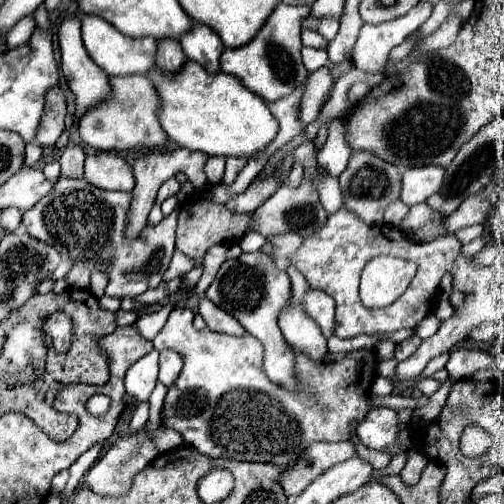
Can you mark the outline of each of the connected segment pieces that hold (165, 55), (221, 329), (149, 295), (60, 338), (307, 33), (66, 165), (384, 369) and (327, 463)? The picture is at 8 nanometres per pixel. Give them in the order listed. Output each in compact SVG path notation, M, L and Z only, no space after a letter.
M158 41L158 53L156 53L158 69L166 73L176 73L184 61L186 61L186 55L178 41Z
M206 297L200 299L198 305L198 313L202 315L202 319L206 321L210 331L218 331L218 333L228 333L228 335L236 335L242 337L246 331L242 329L242 325L238 325L238 321L234 321L234 317L230 317L226 311L218 309L212 301L208 301Z
M162 285L155 289L147 290L146 292L136 296L134 300L142 305L152 305L162 302L168 296Z
M54 313L44 325L44 331L54 339L54 349L60 353L64 353L70 347L72 329L72 321L62 313Z
M302 29L301 38L302 43L308 45L308 47L316 47L316 49L326 49L328 47L328 41L315 31Z
M68 145L64 147L60 155L60 165L62 165L62 177L74 177L80 179L84 173L84 151L80 145Z
M388 359L388 361L380 361L378 363L378 375L382 375L382 377L388 377L388 379L394 379L394 373L396 373L396 365L398 365L398 361L396 359Z
M340 441L340 443L312 443L306 453L296 461L296 467L292 471L284 471L280 475L280 483L286 495L298 497L318 473L324 473L332 465L346 461L356 455L352 441Z

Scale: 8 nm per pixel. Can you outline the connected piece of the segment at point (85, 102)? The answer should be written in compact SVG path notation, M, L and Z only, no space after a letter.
M66 15L62 19L62 23L58 25L58 43L60 43L60 53L62 53L62 65L60 67L62 67L62 73L66 77L70 91L75 95L74 123L77 123L82 113L86 113L92 105L100 103L102 97L106 97L110 93L108 75L88 57L88 53L82 45L82 37L80 37L80 19L76 15Z

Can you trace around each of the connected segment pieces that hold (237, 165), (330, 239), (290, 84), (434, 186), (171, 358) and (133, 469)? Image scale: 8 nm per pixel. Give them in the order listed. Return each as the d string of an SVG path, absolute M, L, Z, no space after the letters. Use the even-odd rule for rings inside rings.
M228 157L228 159L226 159L226 173L224 173L222 183L224 183L224 185L232 185L234 179L238 177L238 173L242 171L242 167L246 165L246 161L248 161L248 159L244 159L244 157Z
M346 207L330 213L326 225L302 239L300 249L288 257L288 263L294 265L308 281L312 289L328 293L336 301L336 337L348 339L360 333L392 333L402 327L414 329L433 305L431 300L439 288L446 273L452 275L452 289L460 293L474 293L476 283L482 279L486 283L488 271L478 267L472 257L464 257L456 237L440 237L432 243L414 243L400 229L392 225L366 225L360 217L354 217ZM376 255L394 255L402 259L412 259L418 263L418 271L410 286L392 305L386 309L366 309L358 297L358 283L364 265Z
M278 3L272 15L266 19L262 29L250 43L236 49L224 49L220 57L220 69L240 77L242 85L248 87L252 93L260 95L262 99L268 97L264 99L266 103L290 95L308 77L300 57L300 49L302 49L300 23L308 13L310 7L292 7L292 5Z
M436 165L408 169L402 179L402 197L400 199L408 207L424 203L430 195L440 191L442 181L444 181L444 173L446 171Z
M162 351L160 353L160 373L158 373L158 381L162 385L170 387L176 381L180 369L182 369L182 359L180 359L178 353L174 353L174 351Z
M144 431L122 437L90 469L86 483L96 493L122 495L130 489L132 477L142 471L154 457L154 445L144 437Z

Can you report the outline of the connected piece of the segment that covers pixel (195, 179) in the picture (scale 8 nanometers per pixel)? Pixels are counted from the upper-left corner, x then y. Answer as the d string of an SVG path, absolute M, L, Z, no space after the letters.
M184 147L180 149L174 149L174 151L148 151L148 153L142 153L136 161L134 161L134 177L136 177L136 187L132 191L132 207L130 207L130 225L126 227L126 235L128 237L136 237L142 227L146 225L146 219L148 219L148 213L156 201L156 193L160 189L160 185L174 177L176 173L184 173L188 177L188 181L194 185L194 189L200 189L204 183L204 165L208 161L208 155L200 153L200 151L188 151Z

